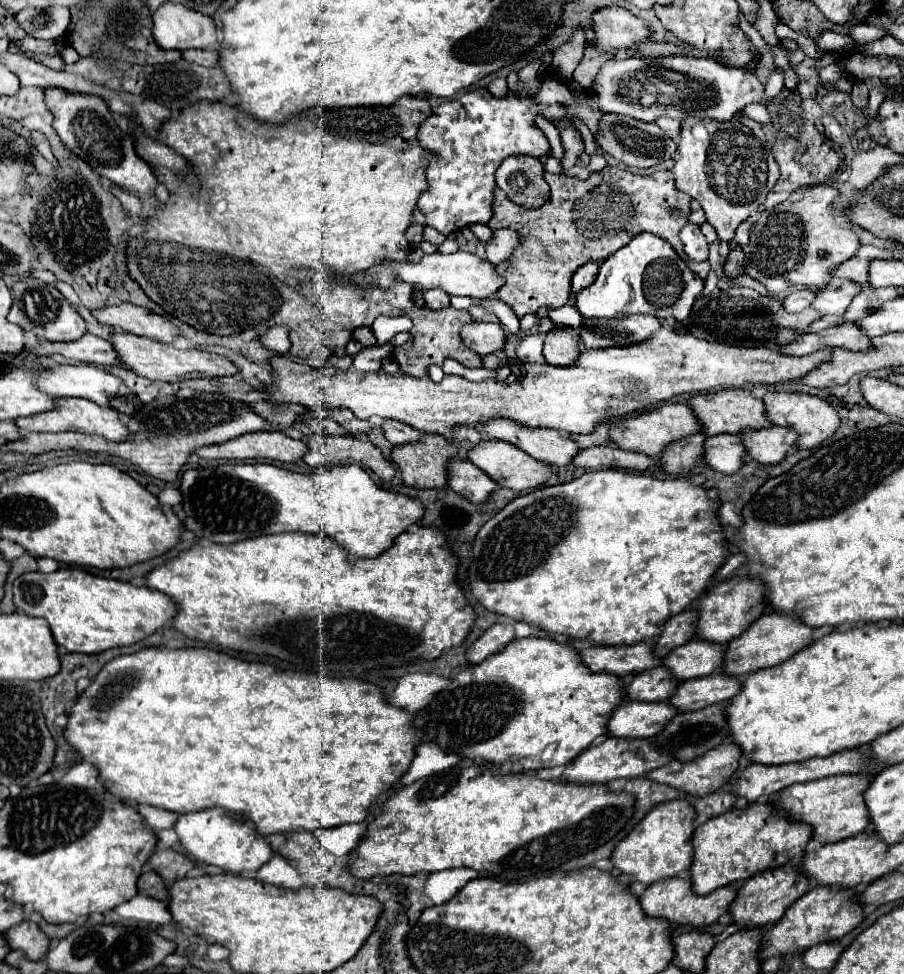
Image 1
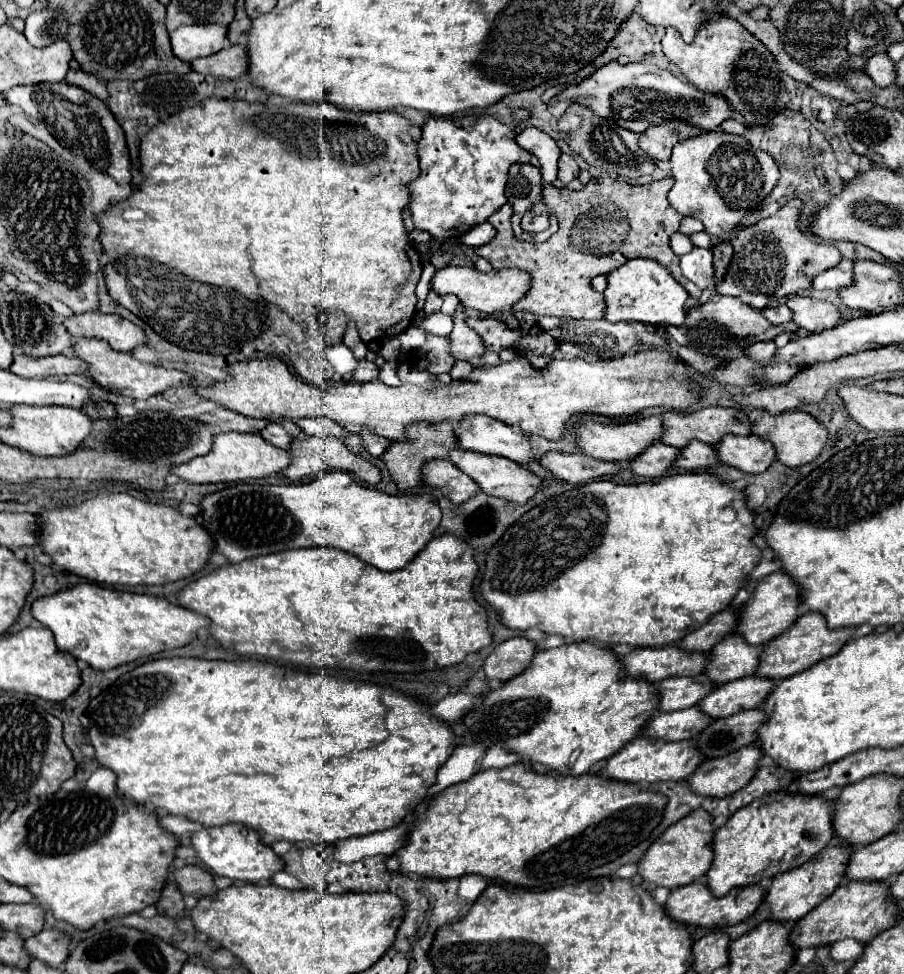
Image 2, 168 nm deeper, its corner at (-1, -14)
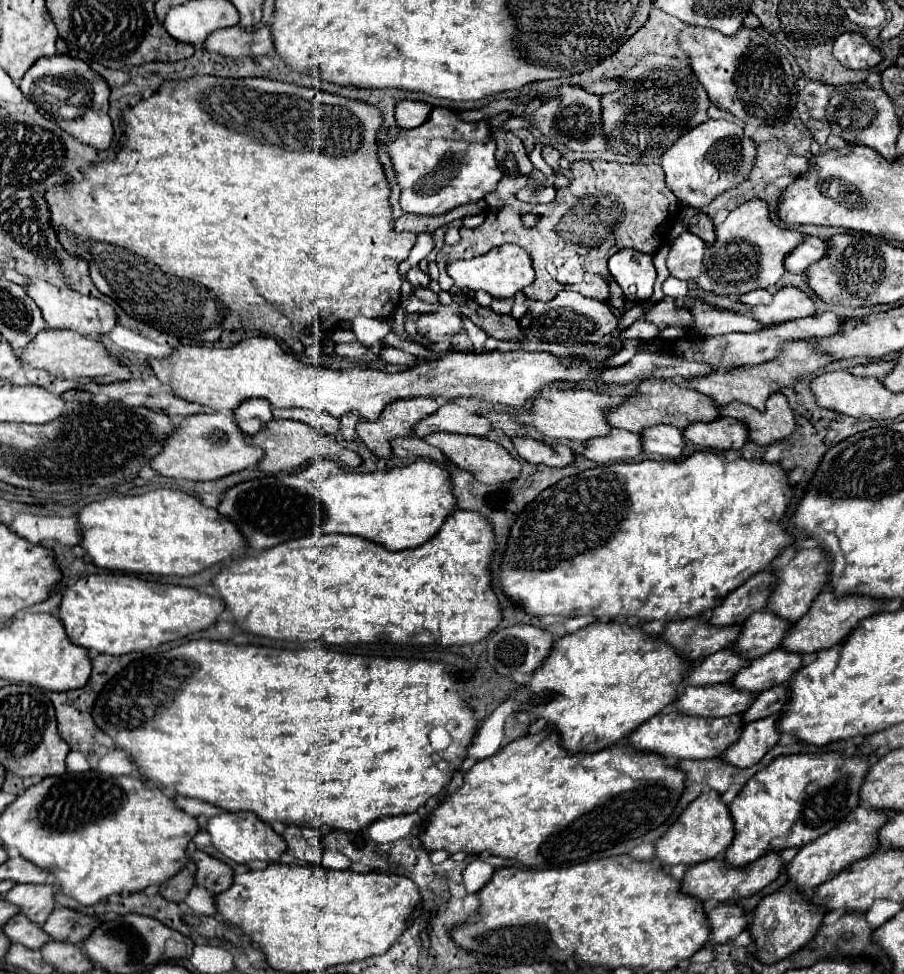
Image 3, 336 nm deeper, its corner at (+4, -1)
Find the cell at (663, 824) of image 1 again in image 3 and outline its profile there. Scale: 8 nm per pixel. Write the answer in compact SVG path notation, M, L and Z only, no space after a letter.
M714 791L702 793L694 799L674 821L674 825L654 843L654 855L664 867L672 865L696 865L702 861L710 861L726 851L726 847L734 839L734 823L728 813L728 807L722 803L720 795Z

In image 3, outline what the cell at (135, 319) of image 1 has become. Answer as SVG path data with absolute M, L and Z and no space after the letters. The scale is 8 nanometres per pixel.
M32 279L26 285L26 293L36 301L36 305L40 307L50 329L74 329L82 335L100 337L100 335L110 333L118 323L116 311L108 303L104 303L102 299L94 299L94 297L82 295L82 293L76 293L68 287L56 287L42 279Z

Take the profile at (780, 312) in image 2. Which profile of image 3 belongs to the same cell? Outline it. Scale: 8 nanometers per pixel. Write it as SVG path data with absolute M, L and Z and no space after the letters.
M758 289L758 291L750 291L750 293L742 295L740 301L750 305L750 307L754 307L754 305L768 305L768 303L772 303L772 293L766 291L766 289Z

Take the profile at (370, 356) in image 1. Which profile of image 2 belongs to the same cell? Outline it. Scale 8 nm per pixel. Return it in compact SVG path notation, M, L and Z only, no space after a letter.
M359 360L357 368L353 370L353 378L357 382L367 382L367 380L373 380L377 376L379 376L379 366L375 362L369 362L369 360Z

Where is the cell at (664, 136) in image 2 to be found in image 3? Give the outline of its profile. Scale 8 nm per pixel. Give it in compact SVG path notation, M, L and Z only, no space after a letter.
M646 55L632 69L622 71L622 77L626 77L626 85L602 97L604 135L612 151L634 159L660 157L678 141L678 137L708 121L706 109L710 99L686 61L678 61L676 57Z

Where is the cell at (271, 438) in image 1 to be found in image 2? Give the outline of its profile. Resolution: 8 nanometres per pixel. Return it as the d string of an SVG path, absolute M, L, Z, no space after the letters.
M225 432L213 438L213 448L209 454L195 458L187 464L175 466L171 474L183 478L189 484L219 484L219 482L241 482L251 478L265 478L269 474L281 472L291 462L289 452L267 444L259 434Z

